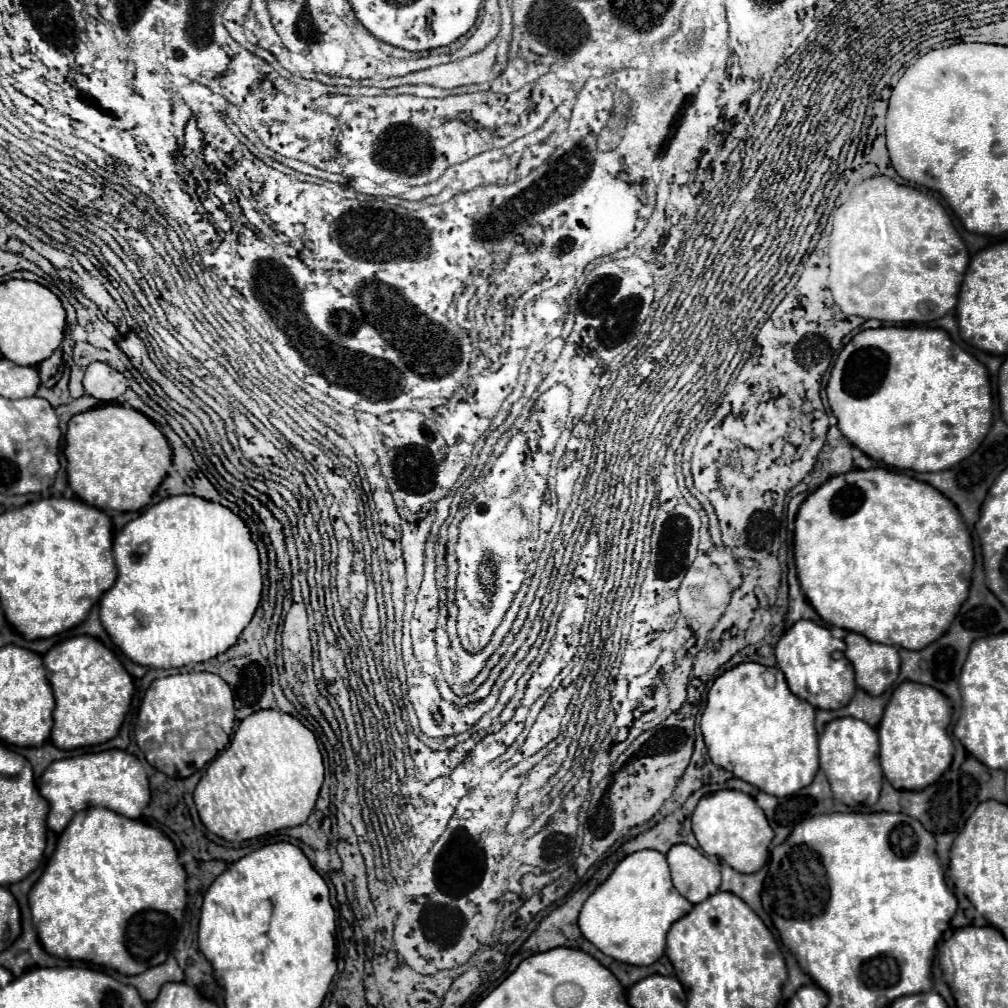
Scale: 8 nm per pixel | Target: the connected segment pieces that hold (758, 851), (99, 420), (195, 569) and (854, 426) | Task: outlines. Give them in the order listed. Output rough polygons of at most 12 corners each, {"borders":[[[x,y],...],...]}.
{"borders":[[[739,790],[699,800],[693,834],[705,854],[757,872],[773,828]],[[99,404],[65,434],[71,490],[137,512],[171,466],[139,410]],[[169,496],[113,542],[101,624],[135,664],[231,648],[261,558],[227,506]],[[943,328],[859,332],[825,390],[843,436],[947,470],[992,424]]]}

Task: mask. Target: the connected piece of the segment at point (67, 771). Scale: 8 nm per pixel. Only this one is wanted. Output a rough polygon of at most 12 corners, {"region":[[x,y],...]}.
{"region":[[117,748],[57,760],[39,792],[47,826],[101,806],[139,818],[151,798],[133,754]]}

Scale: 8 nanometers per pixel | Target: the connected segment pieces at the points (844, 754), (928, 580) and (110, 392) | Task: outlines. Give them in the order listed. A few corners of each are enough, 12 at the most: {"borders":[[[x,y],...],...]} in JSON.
{"borders":[[[857,718],[831,720],[821,770],[847,806],[877,802],[879,738]],[[887,468],[799,506],[827,624],[921,650],[967,600],[957,506]],[[93,362],[85,370],[85,394],[117,402],[129,388],[121,372]]]}

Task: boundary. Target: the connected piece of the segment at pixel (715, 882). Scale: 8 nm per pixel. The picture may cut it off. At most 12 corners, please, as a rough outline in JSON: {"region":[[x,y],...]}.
{"region":[[699,850],[667,852],[675,888],[691,904],[719,890],[721,872]]}

